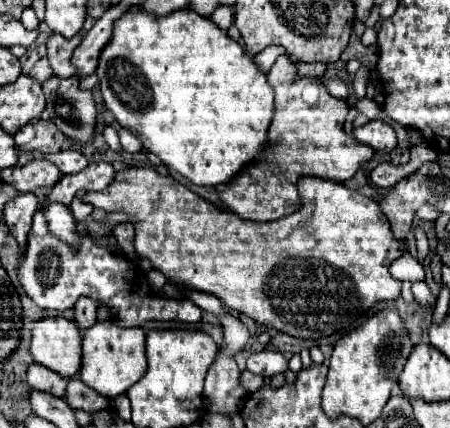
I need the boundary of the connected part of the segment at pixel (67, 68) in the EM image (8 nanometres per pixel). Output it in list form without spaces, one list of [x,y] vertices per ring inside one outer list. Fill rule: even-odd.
[[[55,33],[49,37],[47,57],[49,57],[49,63],[57,77],[71,77],[77,73],[77,69],[73,69],[73,65],[71,65],[71,55],[79,43],[81,43],[81,35],[73,37],[73,39],[65,39]]]

